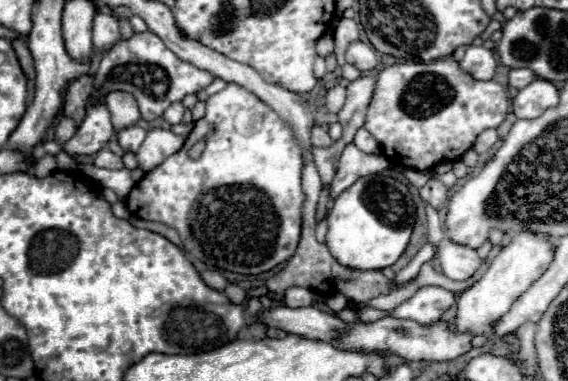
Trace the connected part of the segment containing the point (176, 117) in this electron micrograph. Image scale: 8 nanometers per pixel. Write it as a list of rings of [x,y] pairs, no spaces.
[[[174,102],[174,104],[170,104],[170,108],[164,112],[164,120],[168,120],[170,124],[180,124],[184,110],[186,110],[186,108],[184,108],[182,102]]]

